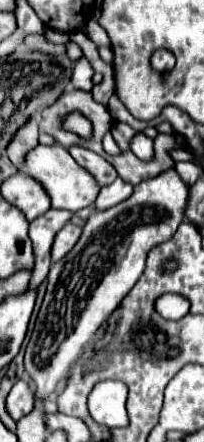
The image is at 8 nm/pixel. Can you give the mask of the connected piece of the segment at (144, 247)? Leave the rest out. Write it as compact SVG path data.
M174 169L162 171L160 175L138 183L134 187L134 193L124 203L110 207L108 211L92 213L88 217L86 225L82 227L82 235L80 235L76 247L72 247L72 251L68 255L64 255L64 259L56 261L50 267L46 297L44 297L42 309L38 313L30 343L26 347L26 357L24 357L26 373L34 381L38 397L46 397L46 395L62 389L74 361L82 355L84 347L92 341L92 337L100 329L100 325L110 317L110 313L120 305L120 301L136 285L138 277L144 271L144 261L146 261L148 251L154 245L168 241L176 233L178 225L184 221L186 201L188 201L186 183L178 177L178 173Z

